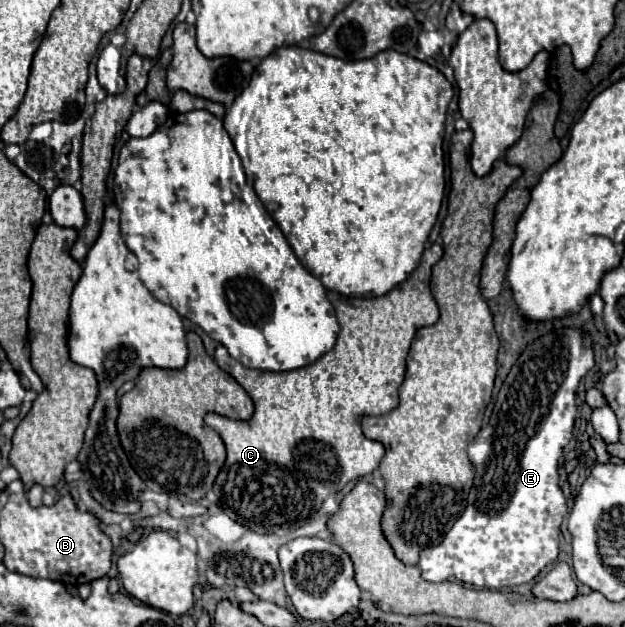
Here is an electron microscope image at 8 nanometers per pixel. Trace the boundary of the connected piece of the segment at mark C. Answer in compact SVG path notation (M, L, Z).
M429 245L423 251L421 263L411 273L411 277L381 297L357 299L329 291L327 297L333 303L339 321L337 343L333 353L329 351L307 367L281 373L257 371L243 367L237 359L231 359L223 345L215 349L213 357L217 365L235 377L235 381L249 393L255 403L255 413L248 421L232 420L217 413L205 415L205 423L215 429L221 439L225 437L227 461L213 483L213 493L217 495L217 503L225 515L255 533L271 533L275 527L301 527L307 523L307 517L319 511L327 495L341 491L349 481L369 475L377 469L385 449L381 443L369 441L361 435L361 417L389 413L399 405L397 391L405 377L405 359L411 339L417 333L415 323L435 323L439 319L437 303L429 291L429 279L431 267L441 259L441 255L441 245Z

